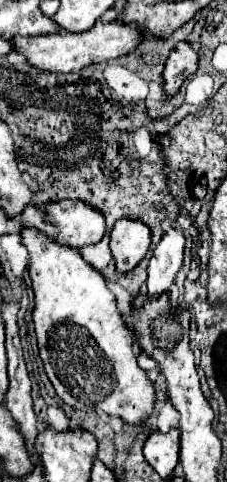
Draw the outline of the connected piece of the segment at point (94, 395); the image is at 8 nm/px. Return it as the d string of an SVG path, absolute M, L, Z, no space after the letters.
M23 229L21 235L25 247L29 249L29 277L35 291L33 321L39 355L45 363L47 377L53 383L57 395L73 409L101 409L111 417L123 419L127 425L143 425L153 415L153 407L157 401L155 385L137 365L137 355L133 351L133 333L121 319L117 299L109 291L105 279L79 255L77 249L63 247L35 229Z

